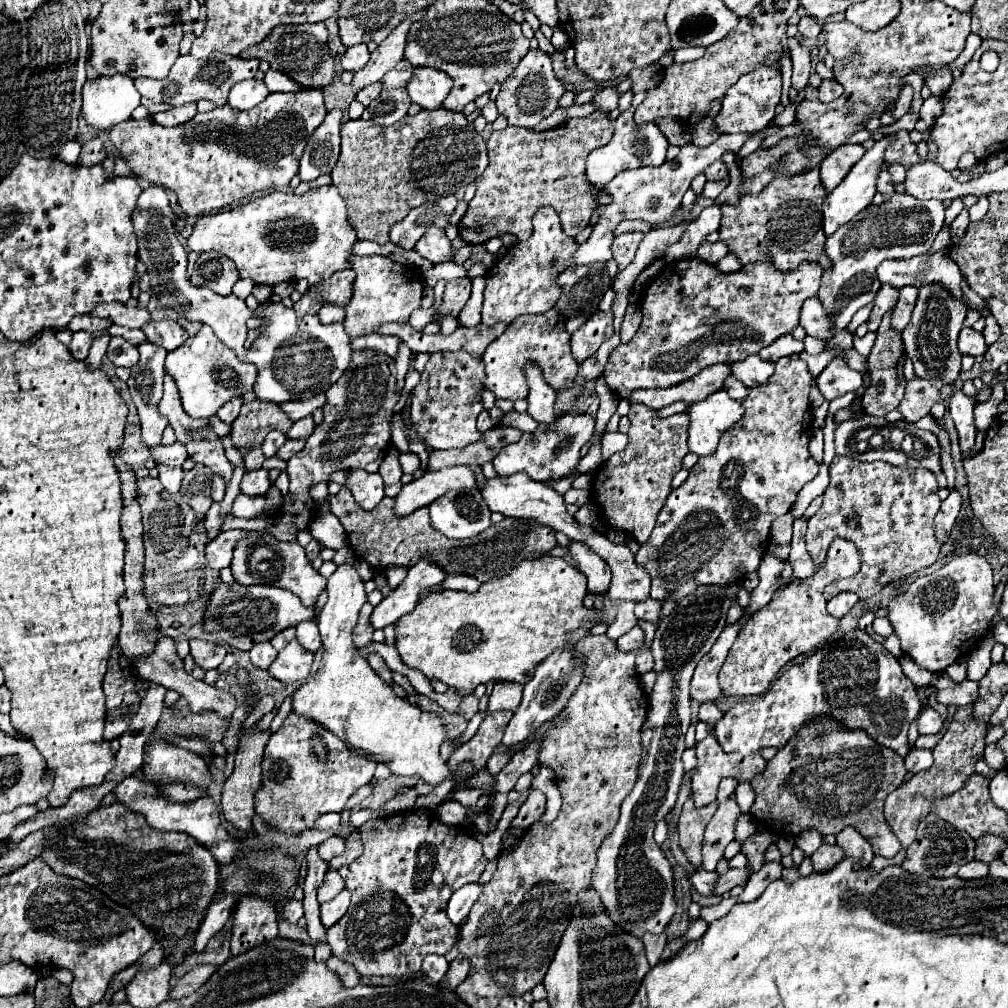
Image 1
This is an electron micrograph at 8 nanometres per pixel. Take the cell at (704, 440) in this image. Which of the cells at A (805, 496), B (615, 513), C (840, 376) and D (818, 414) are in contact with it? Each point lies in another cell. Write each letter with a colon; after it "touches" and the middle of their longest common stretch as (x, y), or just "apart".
A: apart
B: touches (687, 430)
C: apart
D: apart

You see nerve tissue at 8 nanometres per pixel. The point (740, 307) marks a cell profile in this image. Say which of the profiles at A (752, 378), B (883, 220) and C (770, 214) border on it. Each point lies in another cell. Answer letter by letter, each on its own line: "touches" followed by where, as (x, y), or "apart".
A: touches (745, 358)
B: touches (820, 281)
C: touches (780, 269)

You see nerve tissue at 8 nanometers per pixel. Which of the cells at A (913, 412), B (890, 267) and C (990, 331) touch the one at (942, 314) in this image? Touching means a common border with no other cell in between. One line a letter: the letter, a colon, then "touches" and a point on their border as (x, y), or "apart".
A: touches (935, 378)
B: touches (944, 288)
C: apart

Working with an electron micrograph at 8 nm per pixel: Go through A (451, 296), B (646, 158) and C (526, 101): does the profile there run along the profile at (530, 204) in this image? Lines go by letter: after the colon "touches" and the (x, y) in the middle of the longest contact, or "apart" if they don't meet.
A: apart
B: touches (594, 149)
C: touches (520, 126)

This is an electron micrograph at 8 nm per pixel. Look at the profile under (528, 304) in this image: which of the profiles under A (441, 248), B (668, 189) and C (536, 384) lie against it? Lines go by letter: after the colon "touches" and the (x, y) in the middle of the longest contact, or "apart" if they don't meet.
A: apart
B: touches (571, 255)
C: apart

